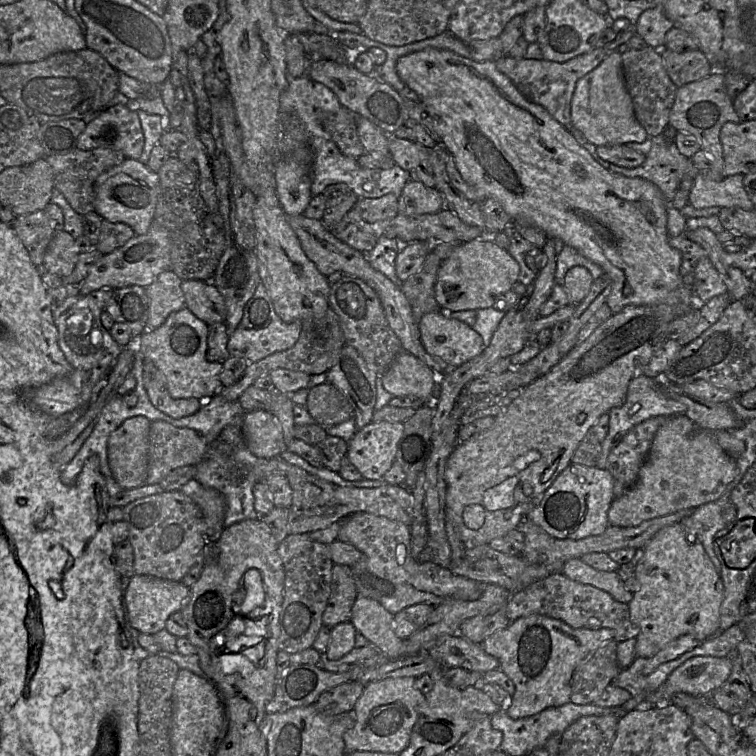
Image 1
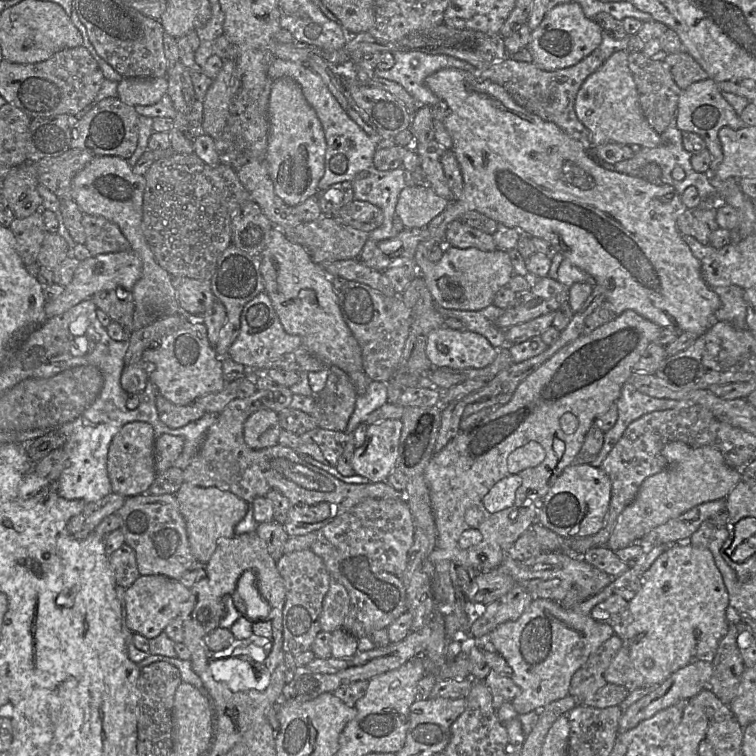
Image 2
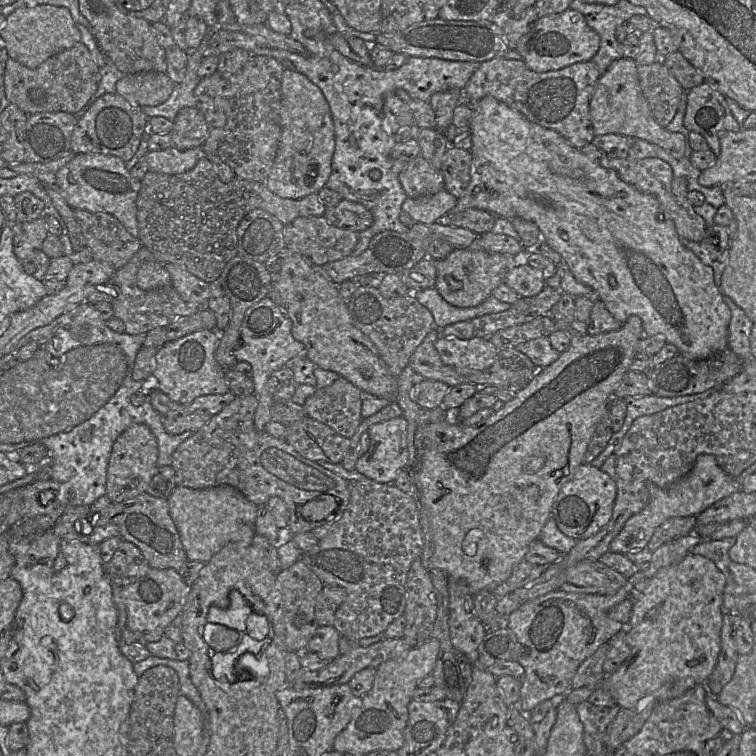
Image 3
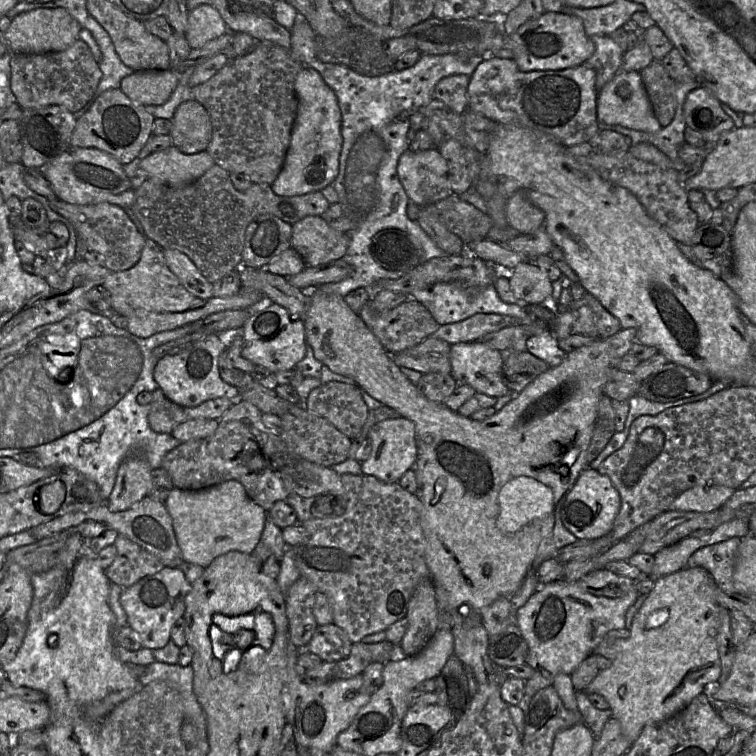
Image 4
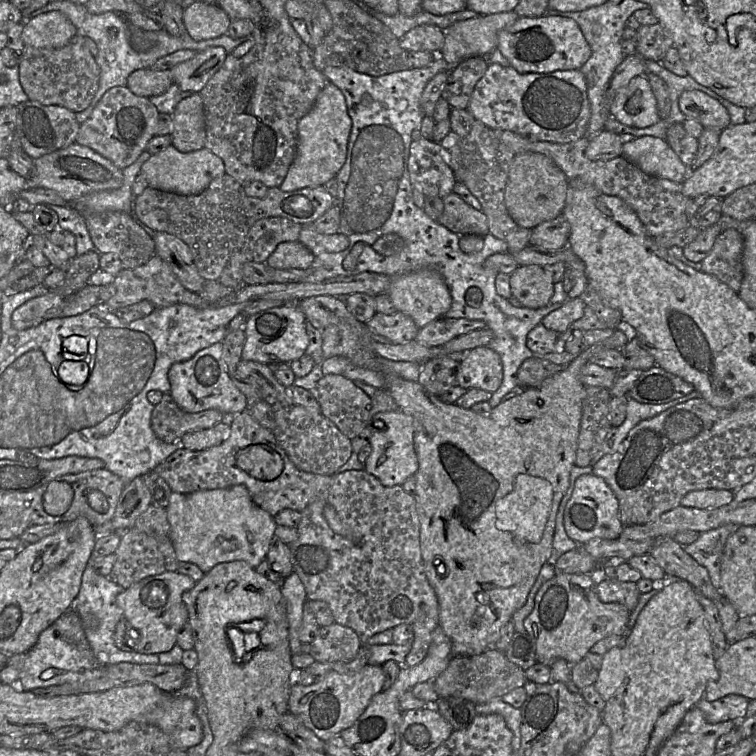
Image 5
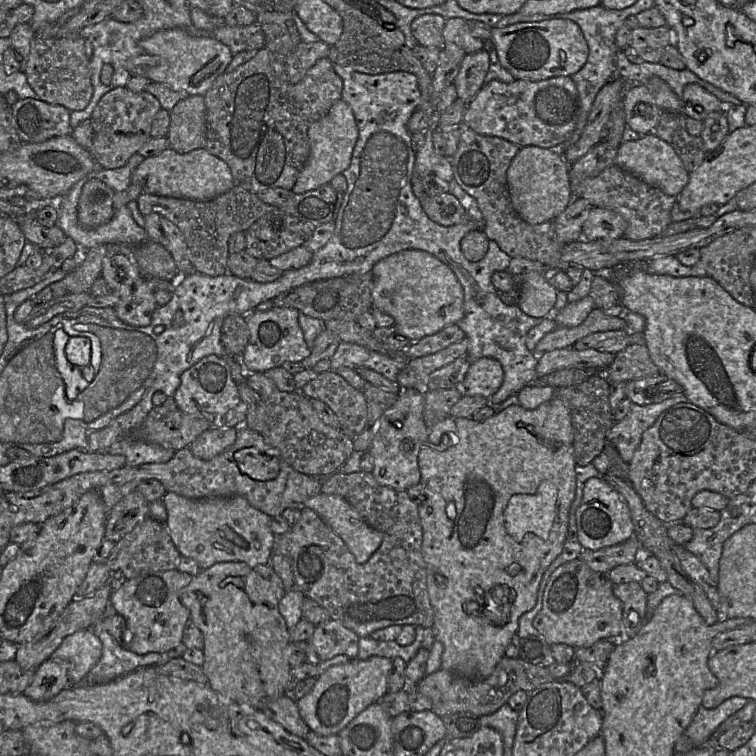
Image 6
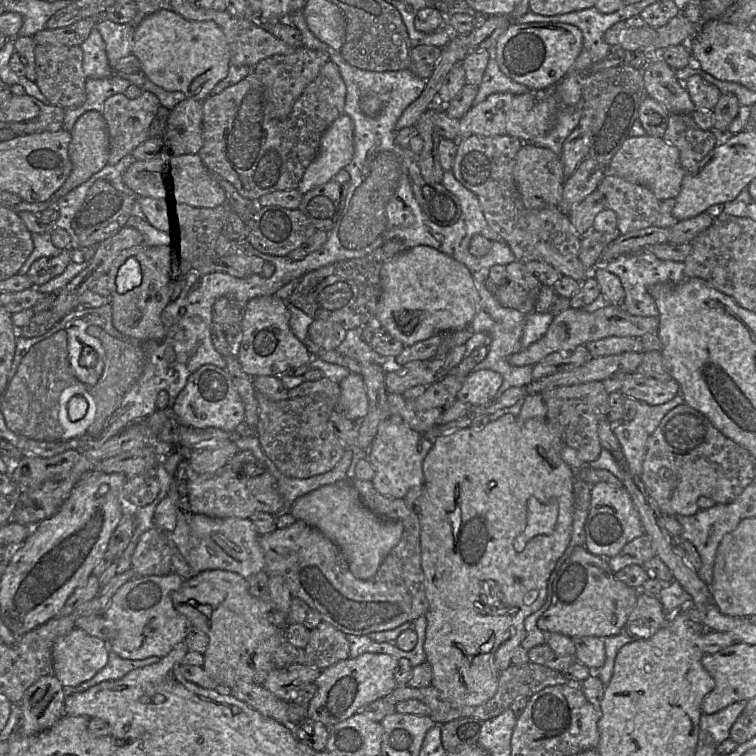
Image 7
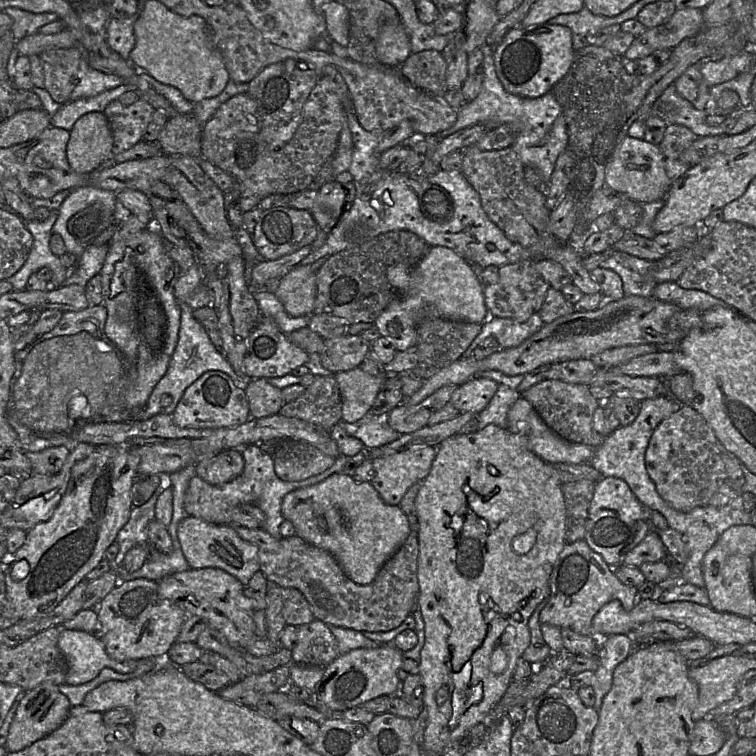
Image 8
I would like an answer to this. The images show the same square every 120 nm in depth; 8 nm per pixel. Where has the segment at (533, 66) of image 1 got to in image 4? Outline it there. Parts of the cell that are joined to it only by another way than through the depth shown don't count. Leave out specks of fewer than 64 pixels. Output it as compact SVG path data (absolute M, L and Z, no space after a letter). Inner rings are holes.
M487 56L470 76L467 89L469 110L498 123L516 123L540 130L556 138L565 147L588 142L600 129L596 114L595 71L583 64L561 70L522 72L513 58Z

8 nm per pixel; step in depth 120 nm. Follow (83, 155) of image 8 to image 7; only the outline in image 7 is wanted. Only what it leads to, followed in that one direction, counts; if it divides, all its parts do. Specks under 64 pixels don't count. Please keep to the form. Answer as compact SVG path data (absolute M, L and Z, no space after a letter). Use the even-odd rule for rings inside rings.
M87 111L75 122L68 146L71 172L64 184L48 200L59 200L107 165L109 134L107 123L98 111Z

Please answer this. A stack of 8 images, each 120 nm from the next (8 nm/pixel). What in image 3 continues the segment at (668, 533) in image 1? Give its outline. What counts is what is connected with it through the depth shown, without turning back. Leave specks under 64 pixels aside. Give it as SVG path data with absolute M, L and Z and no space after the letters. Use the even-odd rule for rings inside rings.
M689 553L681 562L661 569L649 582L649 585L637 599L632 603L632 611L629 619L629 625L626 628L625 641L630 647L630 655L620 665L620 667L609 675L604 674L604 680L599 687L609 691L615 703L620 708L634 708L640 700L658 699L660 701L670 700L683 695L685 692L697 685L705 685L711 676L718 662L720 653L721 630L723 626L723 592L726 579L723 573L718 569L715 563L698 554Z

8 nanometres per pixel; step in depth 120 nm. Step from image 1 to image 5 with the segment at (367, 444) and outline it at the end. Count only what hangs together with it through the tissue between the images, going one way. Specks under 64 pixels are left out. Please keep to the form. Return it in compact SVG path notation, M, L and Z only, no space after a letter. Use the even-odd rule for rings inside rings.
M389 411L378 413L362 432L371 445L371 454L363 467L367 473L376 477L386 487L400 485L414 476L418 470L418 459L414 448L416 420L404 412Z

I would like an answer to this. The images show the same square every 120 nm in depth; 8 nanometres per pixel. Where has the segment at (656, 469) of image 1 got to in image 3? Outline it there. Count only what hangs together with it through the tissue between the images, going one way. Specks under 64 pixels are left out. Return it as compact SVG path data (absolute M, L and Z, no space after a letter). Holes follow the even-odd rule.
M700 454L690 472L666 488L659 488L647 482L649 502L639 513L631 516L619 534L610 542L610 552L626 554L630 551L643 549L647 546L654 531L667 519L672 517L697 516L718 500L741 489L738 477L726 473L711 454Z

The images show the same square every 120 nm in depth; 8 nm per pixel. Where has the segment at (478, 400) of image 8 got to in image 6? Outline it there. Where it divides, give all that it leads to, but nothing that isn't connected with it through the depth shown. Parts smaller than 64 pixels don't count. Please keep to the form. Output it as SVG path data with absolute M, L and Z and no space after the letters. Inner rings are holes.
M482 357L471 364L466 377L455 388L462 396L490 398L503 382L504 370L501 363L494 358Z

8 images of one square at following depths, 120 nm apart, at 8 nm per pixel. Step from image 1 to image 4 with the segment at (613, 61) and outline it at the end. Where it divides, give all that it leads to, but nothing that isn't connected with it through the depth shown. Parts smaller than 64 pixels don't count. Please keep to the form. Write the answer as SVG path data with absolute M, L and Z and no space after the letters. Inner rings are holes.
M620 70L602 87L597 93L596 114L600 125L620 125L648 133L656 133L662 128L638 71Z

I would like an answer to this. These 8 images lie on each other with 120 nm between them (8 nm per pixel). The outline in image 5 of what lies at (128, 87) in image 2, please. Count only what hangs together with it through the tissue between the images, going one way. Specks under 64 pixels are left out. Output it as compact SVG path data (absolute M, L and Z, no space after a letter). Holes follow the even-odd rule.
M148 68L132 72L126 87L136 96L150 98L165 93L172 84L169 71Z

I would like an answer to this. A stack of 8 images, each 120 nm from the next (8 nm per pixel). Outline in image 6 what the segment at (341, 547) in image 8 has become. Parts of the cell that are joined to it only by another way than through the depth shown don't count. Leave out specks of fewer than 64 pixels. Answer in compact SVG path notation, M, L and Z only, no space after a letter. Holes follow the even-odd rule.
M319 493L304 507L312 509L346 544L359 564L366 563L380 547L383 534L370 527L341 496Z

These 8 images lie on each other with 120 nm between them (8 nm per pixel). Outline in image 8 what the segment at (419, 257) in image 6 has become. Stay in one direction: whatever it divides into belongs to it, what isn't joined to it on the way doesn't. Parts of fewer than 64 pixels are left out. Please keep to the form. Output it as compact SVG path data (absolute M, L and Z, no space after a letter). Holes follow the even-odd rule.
M433 246L414 266L403 263L391 265L387 270L387 280L395 292L395 298L374 324L381 336L397 351L414 349L416 327L423 311L436 313L447 320L477 324L483 324L490 317L484 300L483 283L470 264L450 248Z

